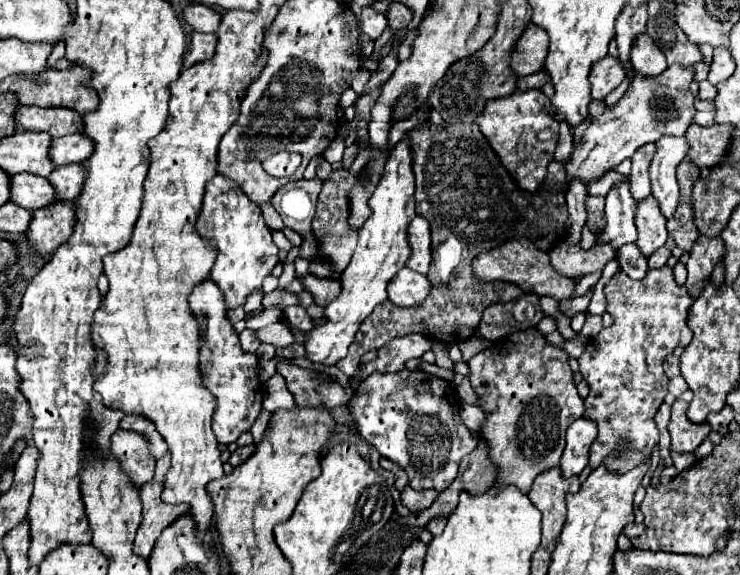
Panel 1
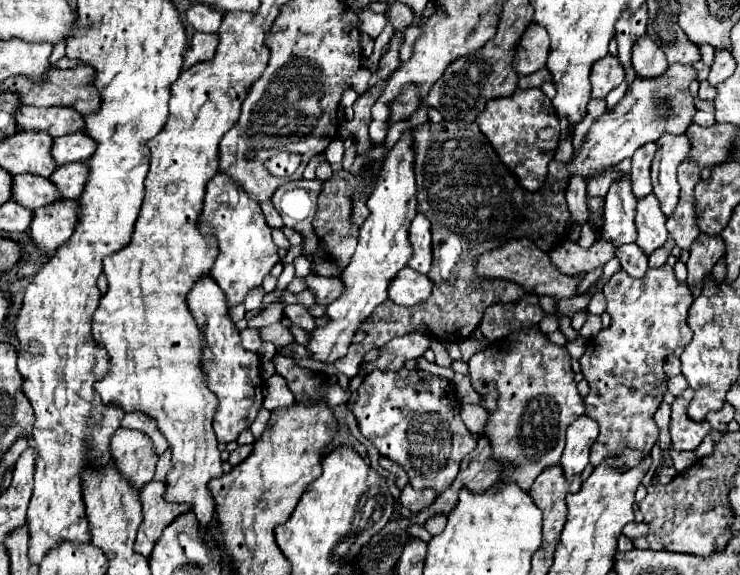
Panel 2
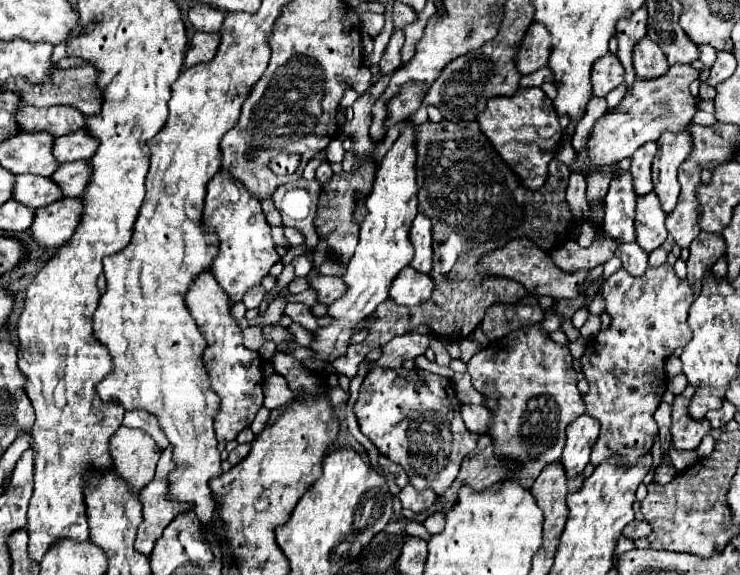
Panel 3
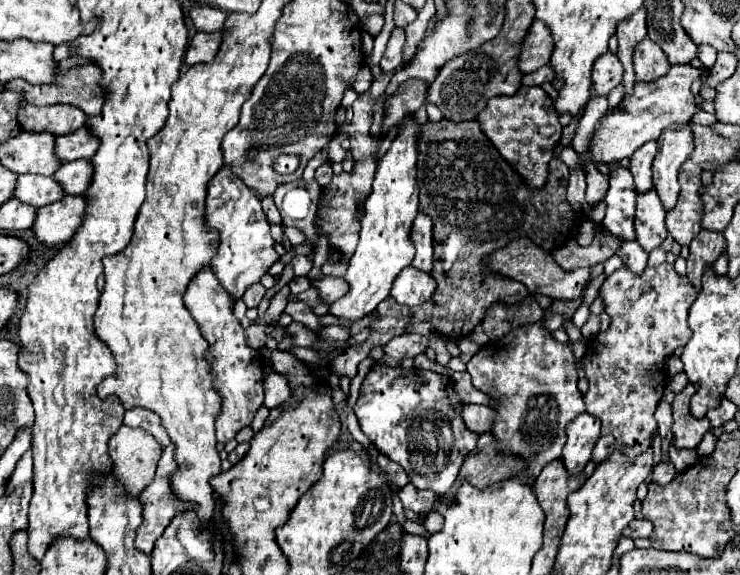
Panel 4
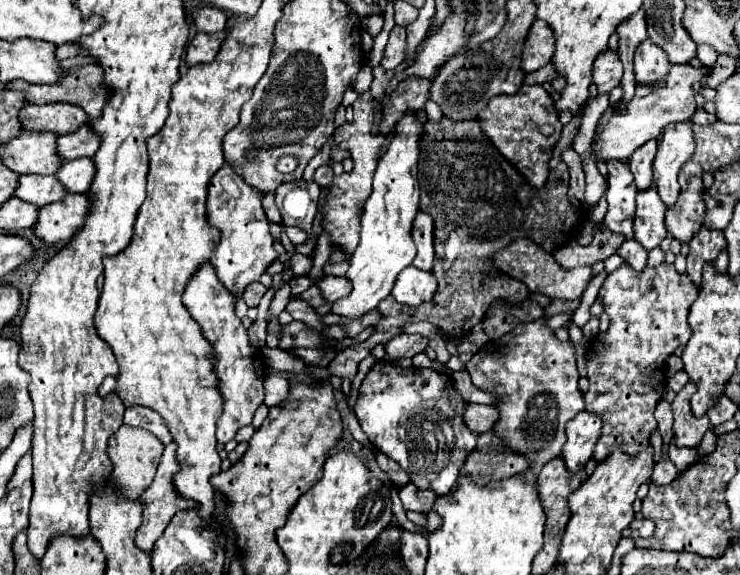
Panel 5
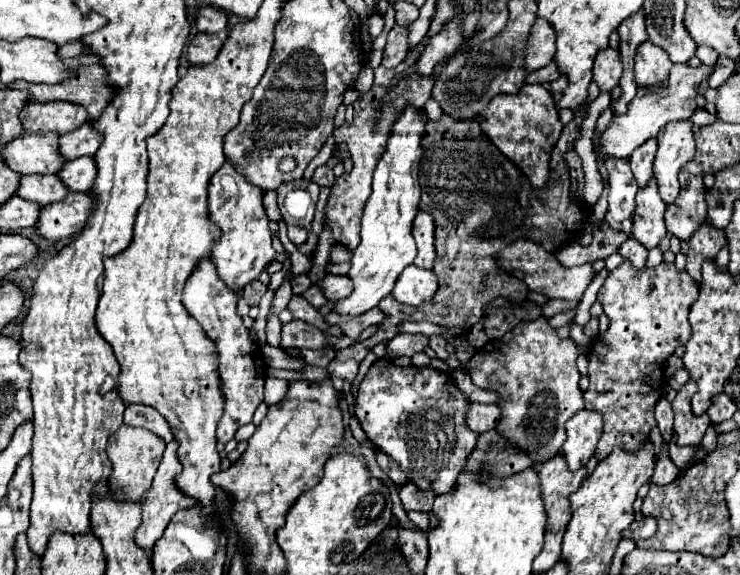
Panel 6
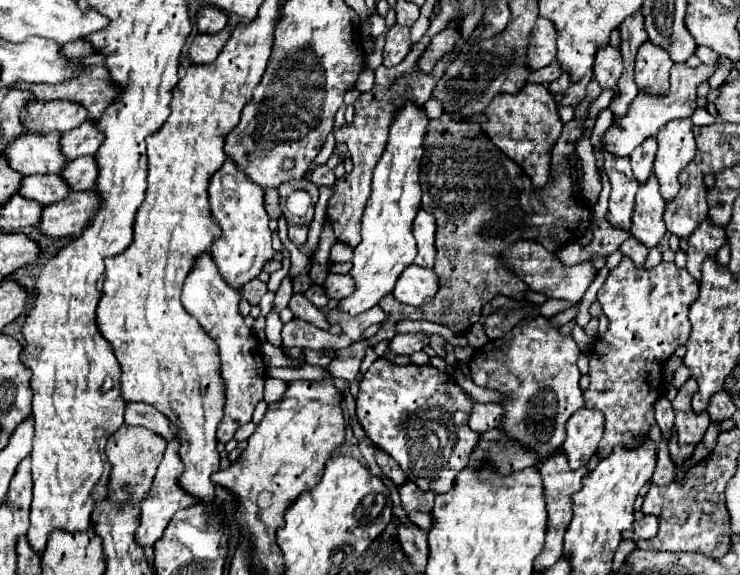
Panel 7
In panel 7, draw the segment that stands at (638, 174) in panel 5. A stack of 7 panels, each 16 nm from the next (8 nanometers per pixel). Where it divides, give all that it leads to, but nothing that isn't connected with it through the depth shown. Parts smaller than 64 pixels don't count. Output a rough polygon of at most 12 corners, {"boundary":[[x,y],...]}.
{"boundary":[[656,138],[644,140],[632,156],[632,172],[638,184],[652,174]]}

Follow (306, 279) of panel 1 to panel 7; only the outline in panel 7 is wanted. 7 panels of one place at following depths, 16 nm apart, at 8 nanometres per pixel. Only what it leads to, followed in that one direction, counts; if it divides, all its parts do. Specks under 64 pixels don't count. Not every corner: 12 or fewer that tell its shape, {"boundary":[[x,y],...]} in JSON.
{"boundary":[[328,274],[322,284],[328,298],[352,292],[352,276]]}

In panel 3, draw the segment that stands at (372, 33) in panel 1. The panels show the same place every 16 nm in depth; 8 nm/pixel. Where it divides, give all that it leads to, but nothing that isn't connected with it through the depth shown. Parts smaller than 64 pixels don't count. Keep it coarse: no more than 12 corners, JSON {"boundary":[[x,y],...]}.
{"boundary":[[364,12],[362,30],[376,38],[384,28],[384,14]]}

